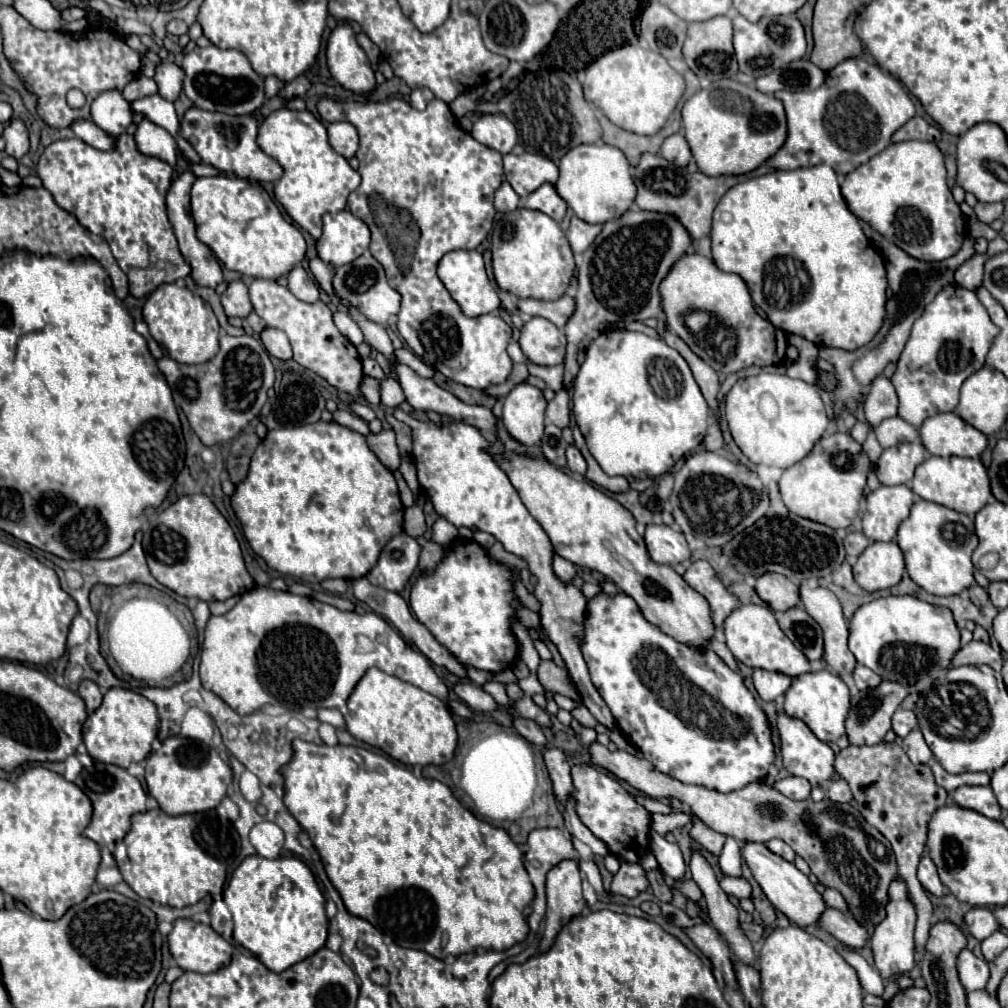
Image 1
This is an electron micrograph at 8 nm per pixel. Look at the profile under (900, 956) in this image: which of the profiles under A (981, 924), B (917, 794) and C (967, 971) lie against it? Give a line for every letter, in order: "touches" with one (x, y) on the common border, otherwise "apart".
A: apart
B: touches (915, 913)
C: apart

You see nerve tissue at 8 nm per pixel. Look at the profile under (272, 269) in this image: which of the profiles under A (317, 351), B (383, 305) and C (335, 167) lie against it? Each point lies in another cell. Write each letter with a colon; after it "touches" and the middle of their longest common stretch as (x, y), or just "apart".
A: touches (267, 278)
B: apart
C: touches (296, 225)

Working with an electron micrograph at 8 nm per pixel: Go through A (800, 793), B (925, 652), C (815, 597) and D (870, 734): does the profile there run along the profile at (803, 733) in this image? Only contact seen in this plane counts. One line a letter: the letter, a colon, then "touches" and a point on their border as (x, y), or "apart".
A: touches (803, 777)
B: apart
C: apart
D: apart

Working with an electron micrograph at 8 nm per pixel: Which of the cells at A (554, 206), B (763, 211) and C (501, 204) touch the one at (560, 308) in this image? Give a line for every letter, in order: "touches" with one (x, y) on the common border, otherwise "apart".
A: apart
B: apart
C: apart

